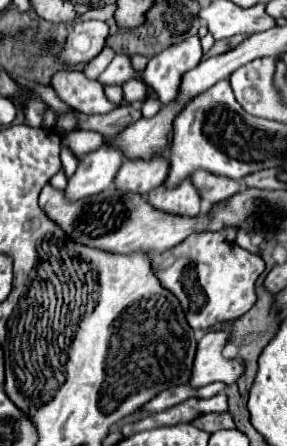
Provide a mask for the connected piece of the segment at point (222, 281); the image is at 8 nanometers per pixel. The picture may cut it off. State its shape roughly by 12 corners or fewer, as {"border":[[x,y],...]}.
{"border":[[197,233],[153,271],[193,329],[257,301],[259,255]]}

